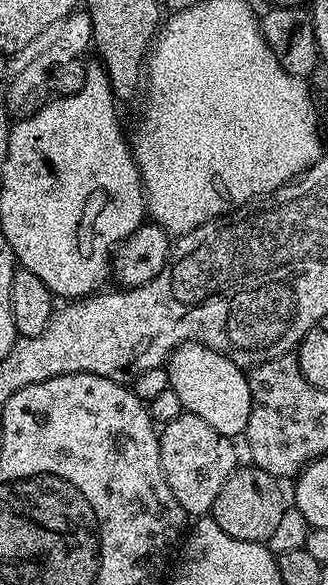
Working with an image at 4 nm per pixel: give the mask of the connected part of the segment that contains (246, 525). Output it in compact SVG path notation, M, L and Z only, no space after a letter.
M255 467L247 468L237 468L235 473L228 476L222 491L218 491L218 499L214 499L210 515L218 527L222 527L226 535L234 535L234 539L267 543L277 530L286 508L284 493L280 490L281 482L277 478Z

